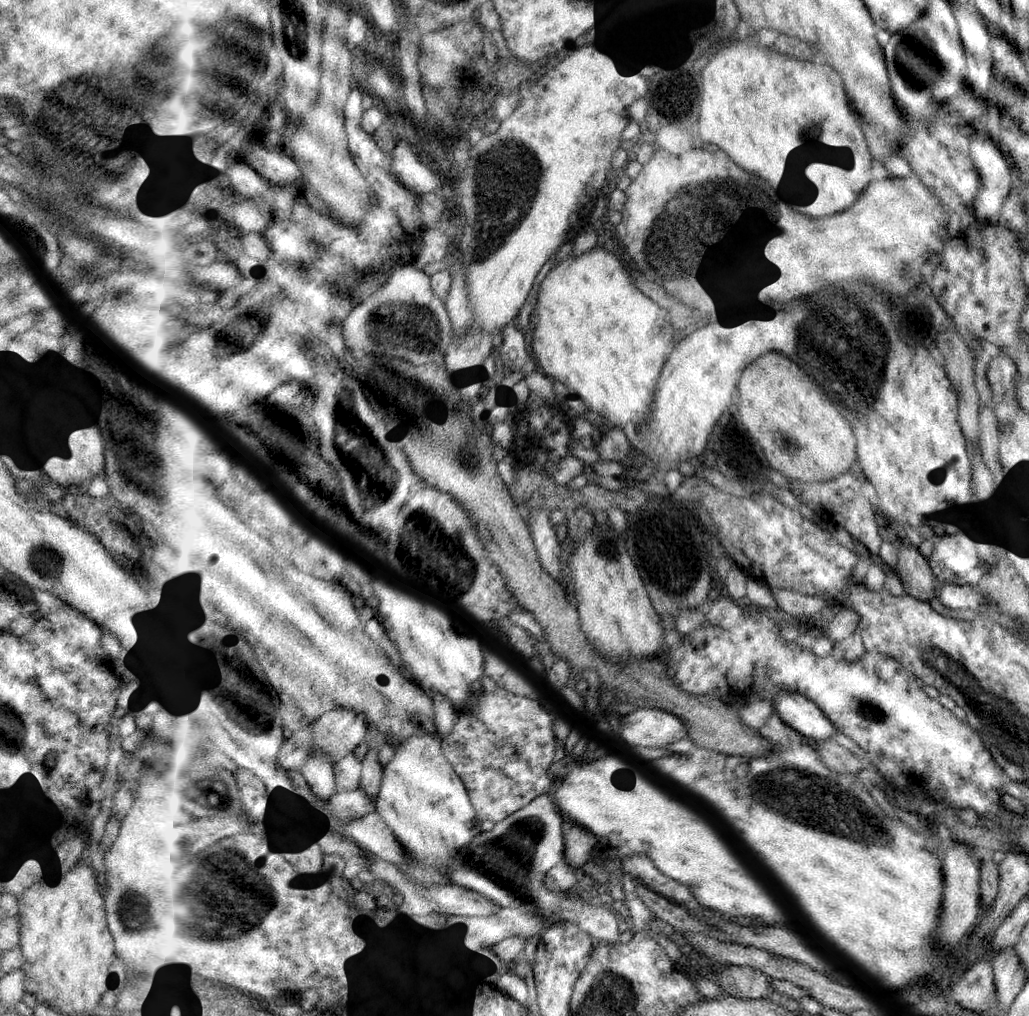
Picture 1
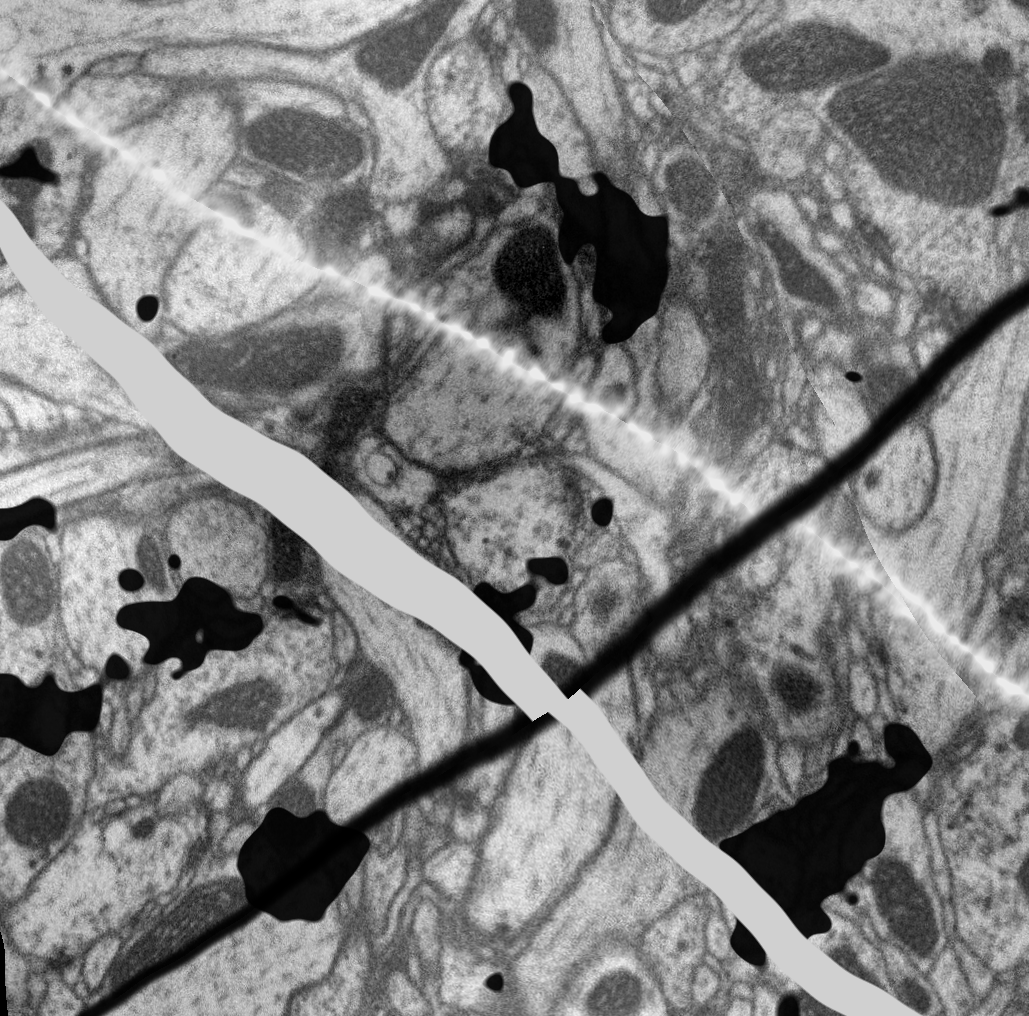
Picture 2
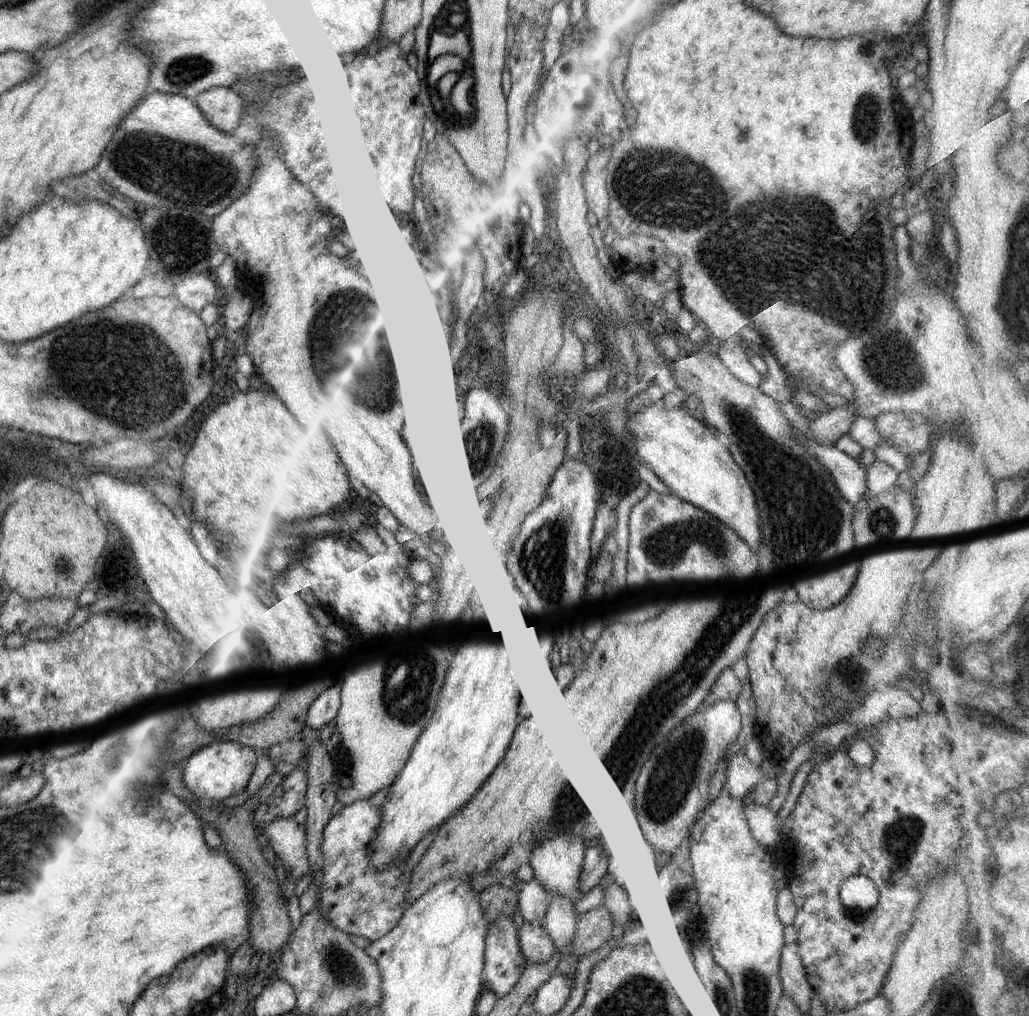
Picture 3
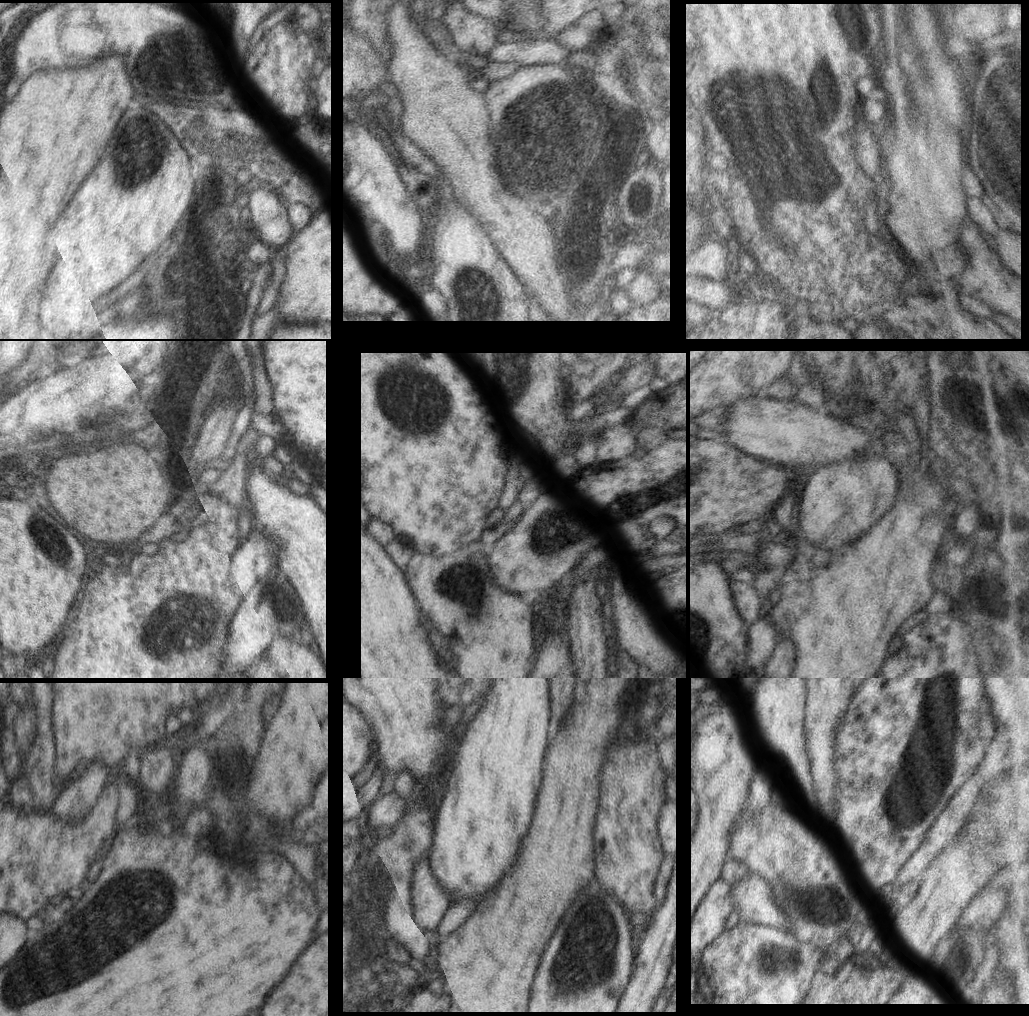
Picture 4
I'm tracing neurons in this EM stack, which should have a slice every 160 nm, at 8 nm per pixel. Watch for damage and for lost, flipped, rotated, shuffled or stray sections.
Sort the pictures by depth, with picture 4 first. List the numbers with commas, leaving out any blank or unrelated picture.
4, 2, 3, 1

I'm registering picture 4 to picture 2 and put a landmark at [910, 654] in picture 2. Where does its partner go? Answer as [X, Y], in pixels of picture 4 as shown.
[805, 591]

